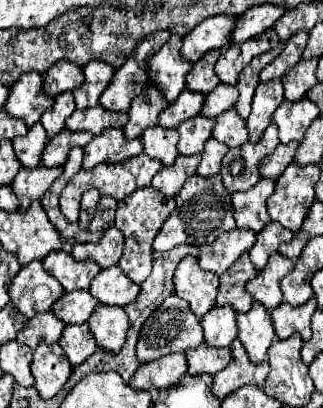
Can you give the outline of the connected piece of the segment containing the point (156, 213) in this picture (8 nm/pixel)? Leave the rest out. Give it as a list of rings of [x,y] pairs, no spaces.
[[[144,187],[144,189],[138,189],[134,191],[130,197],[118,201],[118,209],[116,209],[116,227],[122,231],[124,235],[124,253],[122,253],[122,259],[118,263],[118,267],[136,283],[140,285],[148,275],[150,275],[150,269],[152,269],[152,241],[156,237],[156,233],[162,229],[162,223],[168,219],[168,215],[174,211],[176,207],[176,201],[172,197],[166,197],[162,195],[158,189],[154,187]]]

